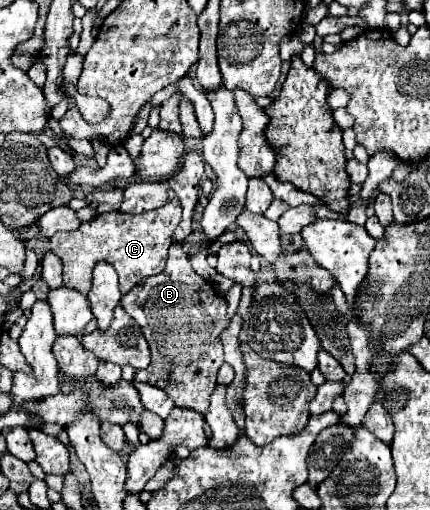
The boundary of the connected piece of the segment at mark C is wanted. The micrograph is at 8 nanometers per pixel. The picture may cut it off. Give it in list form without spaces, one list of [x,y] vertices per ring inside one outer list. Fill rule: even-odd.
[[[171,194],[167,204],[147,214],[123,214],[107,212],[97,214],[93,220],[83,222],[73,232],[57,232],[51,238],[51,252],[63,262],[63,284],[67,288],[87,294],[92,286],[92,271],[97,262],[109,262],[119,274],[121,294],[127,294],[137,282],[147,276],[163,272],[167,262],[167,250],[171,246],[171,234],[181,222],[179,198]]]

